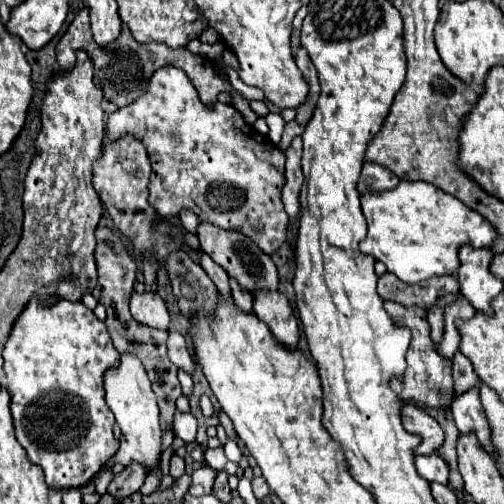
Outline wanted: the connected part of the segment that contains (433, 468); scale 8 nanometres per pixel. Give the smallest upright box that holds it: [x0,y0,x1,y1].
[416,455,448,485]

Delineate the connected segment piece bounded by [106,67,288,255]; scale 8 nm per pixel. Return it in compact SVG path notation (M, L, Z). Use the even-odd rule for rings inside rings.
M162 67L154 71L148 79L144 95L140 95L128 107L114 111L108 117L106 131L110 139L132 133L146 145L152 161L148 203L156 209L158 215L178 217L180 209L190 209L198 215L198 219L214 223L220 229L234 229L244 233L266 255L278 251L286 241L288 215L280 201L284 187L284 153L268 137L262 137L254 127L246 125L242 115L232 105L216 103L214 109L204 107L184 71L176 67Z

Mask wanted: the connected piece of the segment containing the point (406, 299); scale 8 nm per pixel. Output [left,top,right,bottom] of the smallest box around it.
[378,273,460,309]

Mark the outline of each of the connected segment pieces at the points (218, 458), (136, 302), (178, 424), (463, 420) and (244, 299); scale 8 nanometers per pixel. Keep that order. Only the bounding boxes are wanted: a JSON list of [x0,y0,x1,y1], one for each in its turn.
[[204,447,228,471],[130,291,170,331],[174,411,198,445],[452,389,496,459],[230,279,252,313]]

